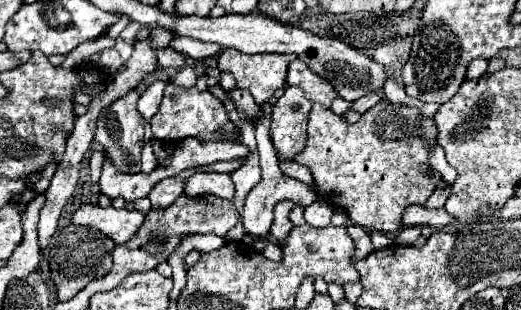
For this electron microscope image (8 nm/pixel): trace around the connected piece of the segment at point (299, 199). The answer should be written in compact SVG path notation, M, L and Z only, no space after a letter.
M262 104L260 106L262 116L256 120L256 142L258 142L258 154L260 154L260 168L262 168L262 180L250 190L250 194L246 196L246 206L244 206L244 228L248 234L264 238L270 232L272 226L272 218L274 218L274 206L282 200L292 200L297 205L308 206L316 200L316 194L312 194L312 188L308 188L304 182L298 182L294 178L288 178L280 172L278 166L278 156L276 156L276 148L272 144L272 136L270 136L270 116L272 116L272 104Z

